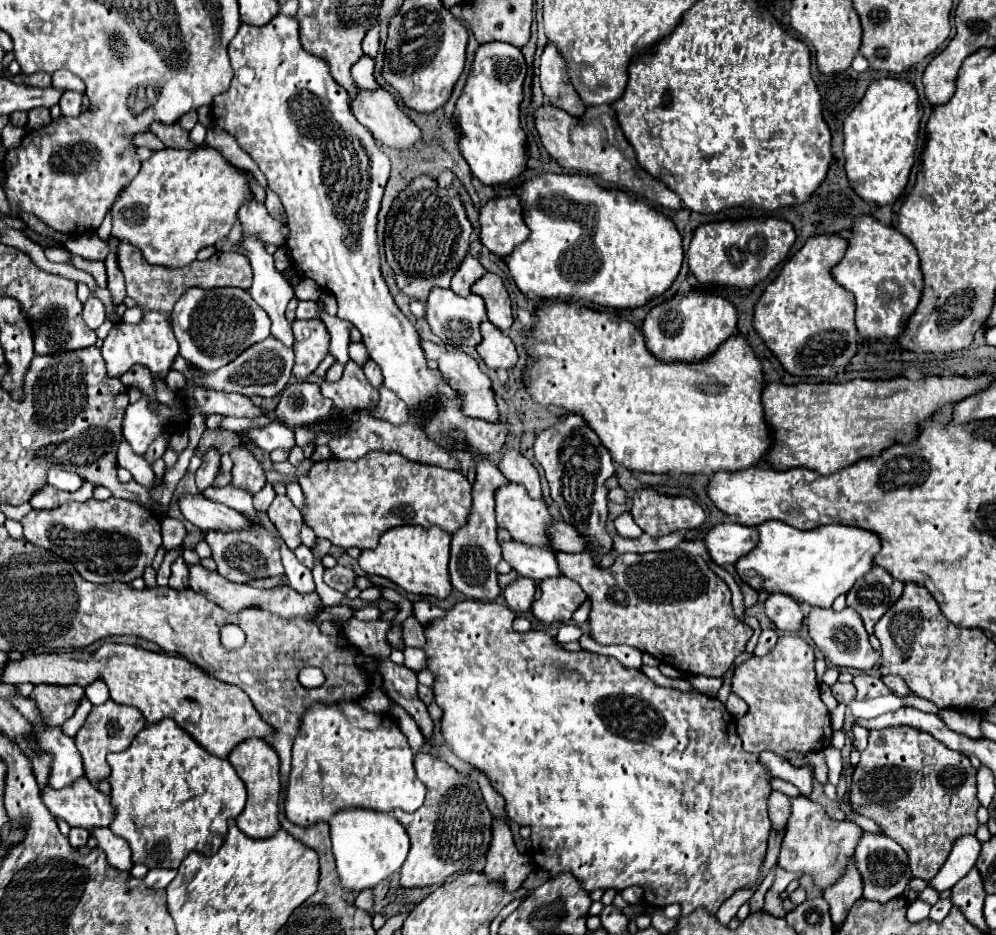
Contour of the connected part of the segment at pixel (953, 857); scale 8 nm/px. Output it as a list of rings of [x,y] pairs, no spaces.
[[[964,835],[960,837],[954,847],[952,853],[948,857],[948,861],[942,865],[942,869],[928,881],[928,885],[936,891],[946,891],[952,889],[954,883],[960,881],[960,877],[964,877],[976,863],[980,853],[980,841],[974,835]]]

